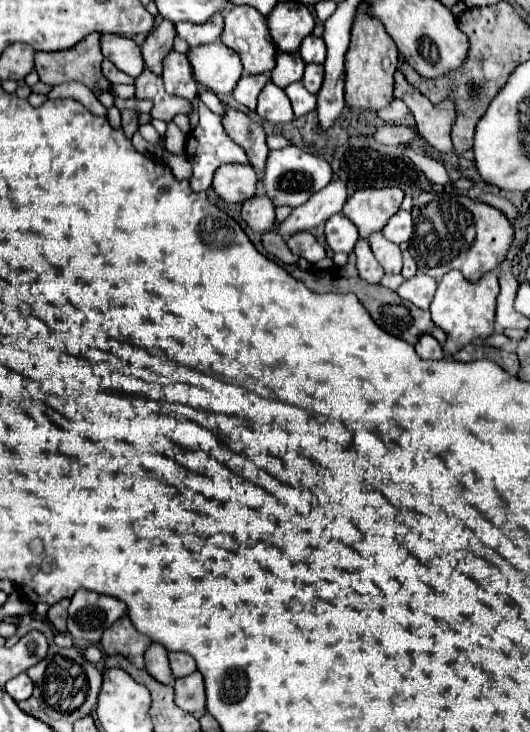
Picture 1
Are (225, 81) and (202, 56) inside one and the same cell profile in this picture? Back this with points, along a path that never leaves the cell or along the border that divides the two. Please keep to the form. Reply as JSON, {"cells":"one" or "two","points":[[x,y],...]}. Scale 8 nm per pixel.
{"cells":"one","points":[[226,67]]}

